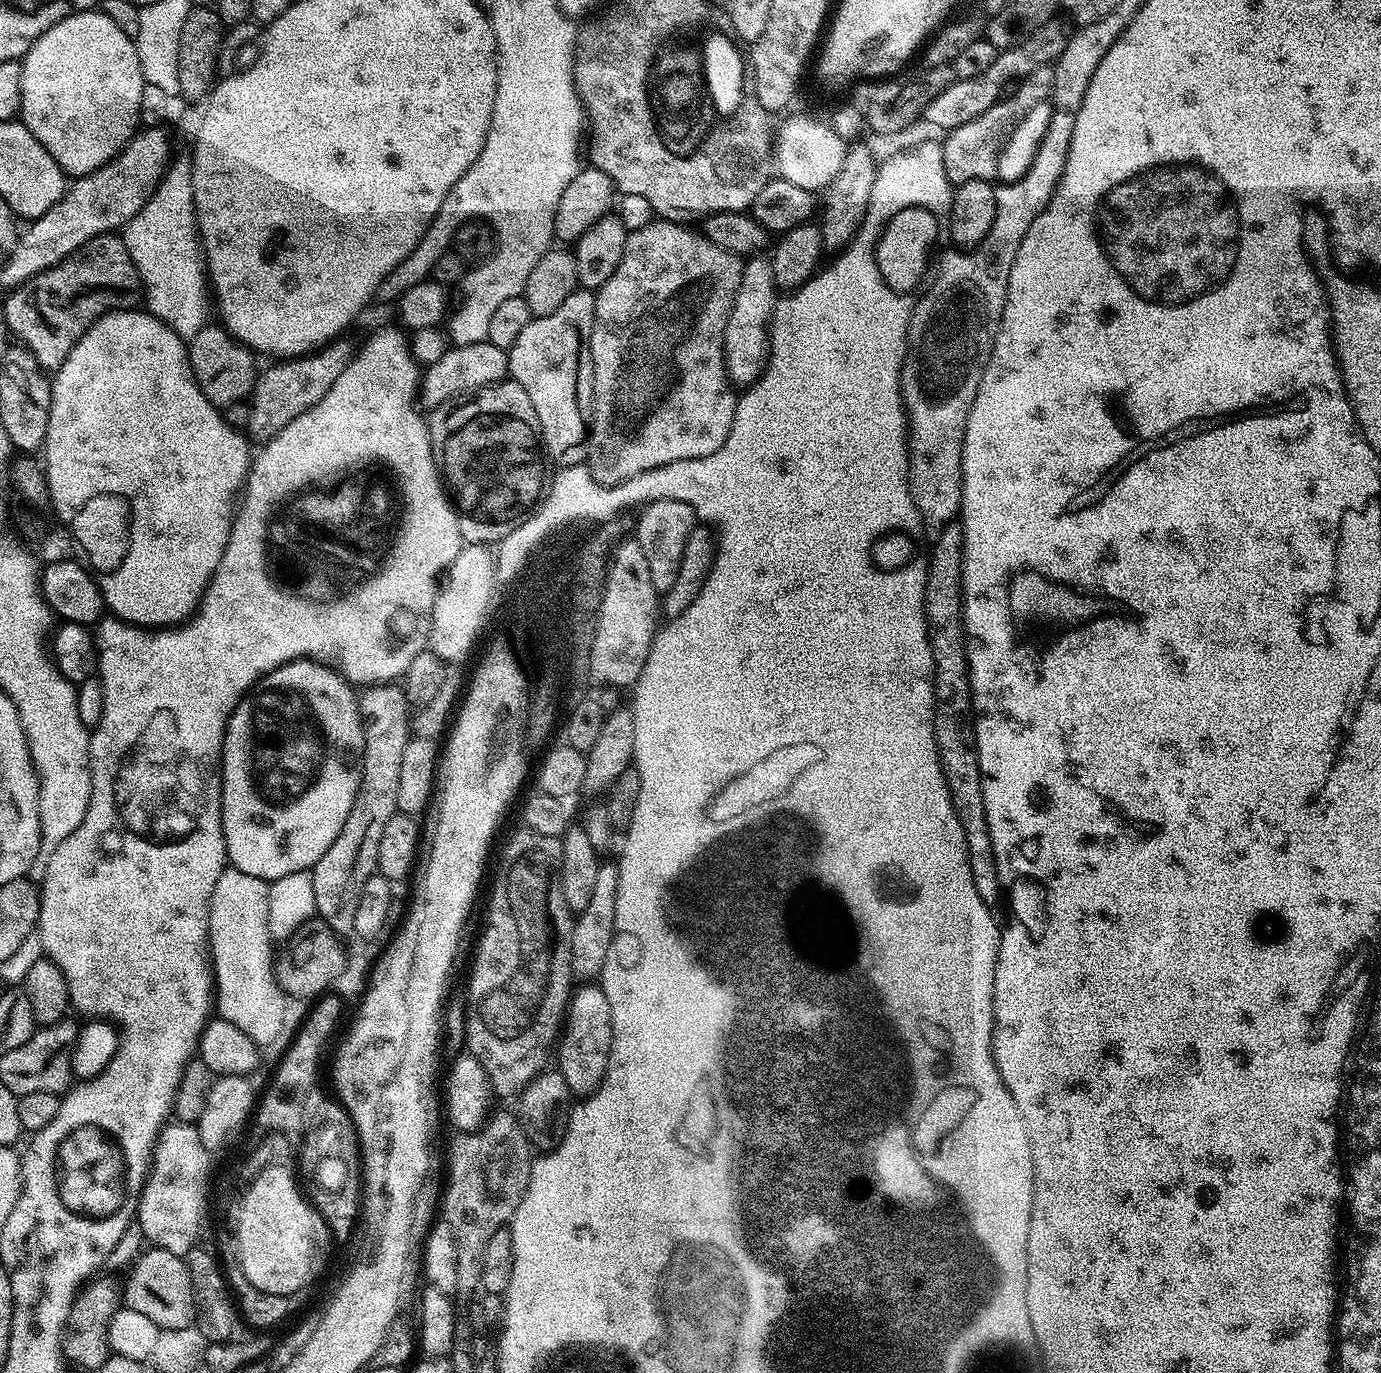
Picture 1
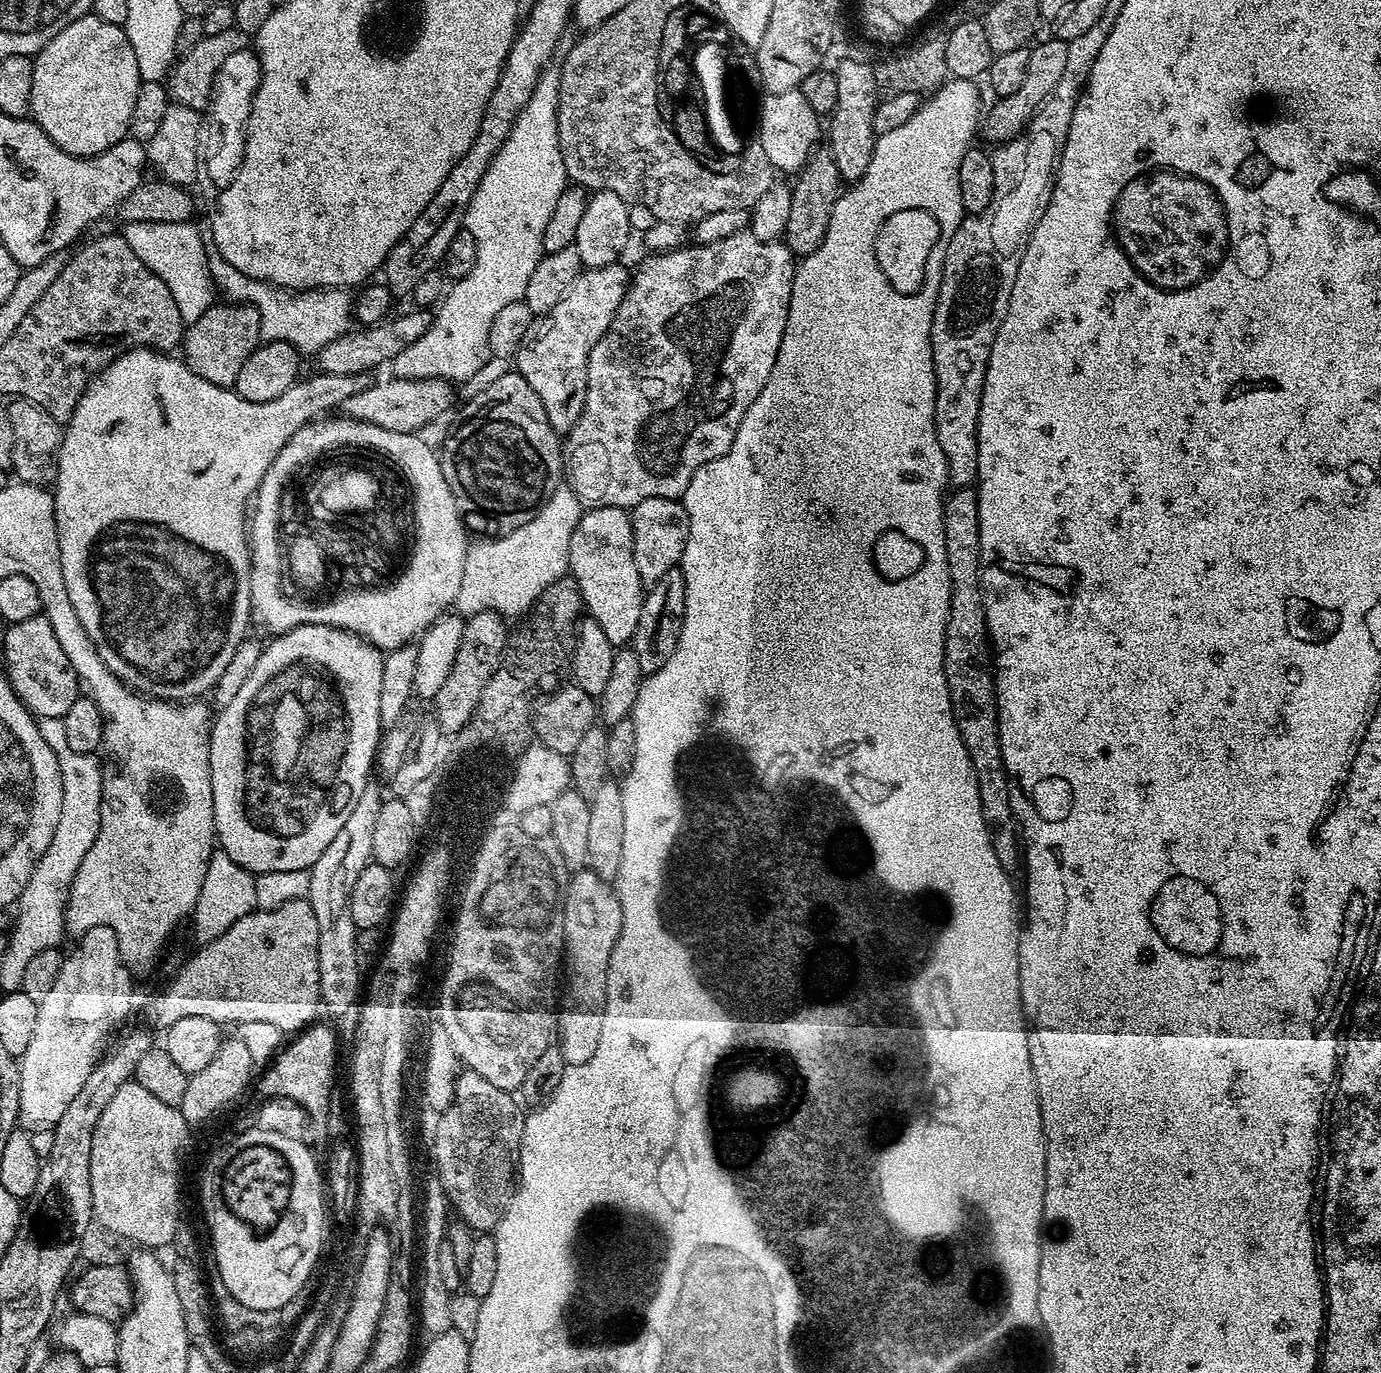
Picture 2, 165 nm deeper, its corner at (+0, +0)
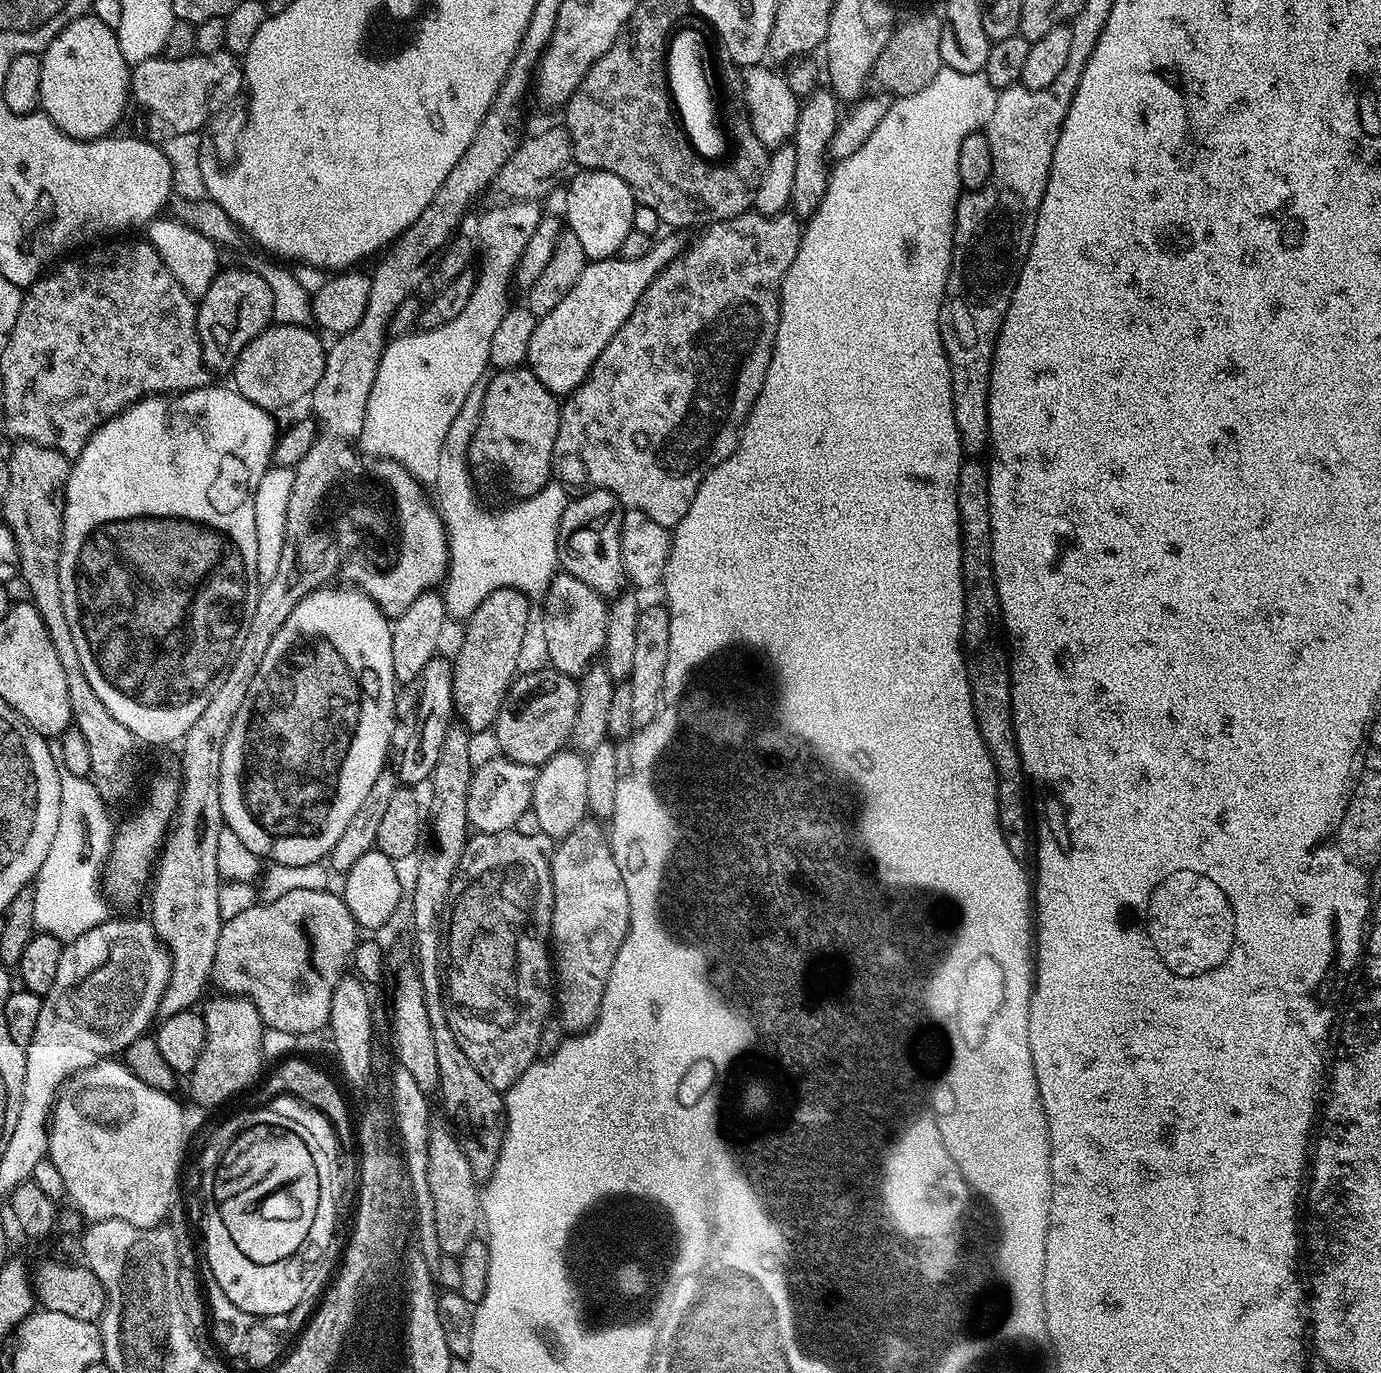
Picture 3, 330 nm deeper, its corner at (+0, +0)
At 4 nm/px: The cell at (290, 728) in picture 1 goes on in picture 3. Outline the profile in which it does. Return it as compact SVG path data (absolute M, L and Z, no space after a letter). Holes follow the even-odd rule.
M321 586L315 592L301 596L292 604L292 613L286 622L282 622L282 630L274 634L274 642L270 642L270 650L266 650L266 658L262 658L262 666L258 666L258 674L254 674L254 682L250 682L250 694L246 694L246 702L242 702L242 710L234 718L234 726L230 726L230 734L226 734L226 746L222 746L222 766L220 767L220 801L224 823L238 838L242 838L242 846L254 855L274 864L286 866L306 866L319 864L324 855L335 849L343 838L351 819L358 812L358 806L370 794L370 786L374 780L386 772L384 763L388 760L388 747L392 744L392 731L396 728L396 691L398 685L394 678L394 662L390 655L390 638L392 624L367 592L356 588L332 588Z

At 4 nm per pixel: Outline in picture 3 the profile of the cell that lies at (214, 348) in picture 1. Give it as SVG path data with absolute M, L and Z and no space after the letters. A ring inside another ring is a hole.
M228 268L216 273L210 290L199 297L196 309L196 333L200 339L200 349L209 373L231 373L235 369L242 350L273 323L274 296L270 286L255 270Z

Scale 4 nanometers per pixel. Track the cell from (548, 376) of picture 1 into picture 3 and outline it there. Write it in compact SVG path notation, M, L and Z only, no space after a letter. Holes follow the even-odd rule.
M661 235L642 258L609 258L593 260L582 270L582 278L574 282L574 290L550 310L550 314L539 317L536 329L530 338L527 367L557 398L567 397L588 377L598 354L606 350L610 338L630 318L634 306L642 298L650 282L675 256L686 247L683 235Z

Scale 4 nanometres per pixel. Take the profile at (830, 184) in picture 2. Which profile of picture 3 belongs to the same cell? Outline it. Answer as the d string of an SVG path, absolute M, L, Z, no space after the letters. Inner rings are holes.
M816 89L803 99L798 116L798 126L792 135L791 145L794 154L798 154L798 167L794 173L794 194L790 205L791 211L797 217L807 218L815 214L822 198L826 194L826 186L830 175L828 147L830 138L839 124L840 102L831 89Z

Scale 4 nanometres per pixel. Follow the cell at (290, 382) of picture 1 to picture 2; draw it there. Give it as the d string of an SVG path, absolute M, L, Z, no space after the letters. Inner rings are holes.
M411 311L404 312L401 316L393 315L379 324L364 326L359 330L349 330L337 340L330 342L318 353L319 371L333 372L339 376L353 376L359 372L372 372L379 364L387 365L395 360L398 354L402 354L402 350L414 346L414 342L418 342L418 338L422 338L432 325L431 311Z

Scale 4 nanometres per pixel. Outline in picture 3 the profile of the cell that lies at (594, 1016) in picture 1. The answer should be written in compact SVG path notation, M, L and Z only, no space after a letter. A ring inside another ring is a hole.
M584 819L569 836L555 845L551 855L554 910L550 952L554 957L554 1004L561 1025L568 1034L589 1031L596 1023L614 958L630 926L630 898L626 894L626 882L622 882L622 874L605 829L603 832L595 823L599 824L595 819Z

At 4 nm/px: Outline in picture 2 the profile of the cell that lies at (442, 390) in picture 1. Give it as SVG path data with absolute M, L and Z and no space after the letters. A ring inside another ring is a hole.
M396 376L392 380L377 379L370 390L354 394L344 401L342 412L345 417L363 420L366 424L382 426L391 432L419 433L419 428L436 420L452 404L453 385L447 380L410 380L407 376Z

